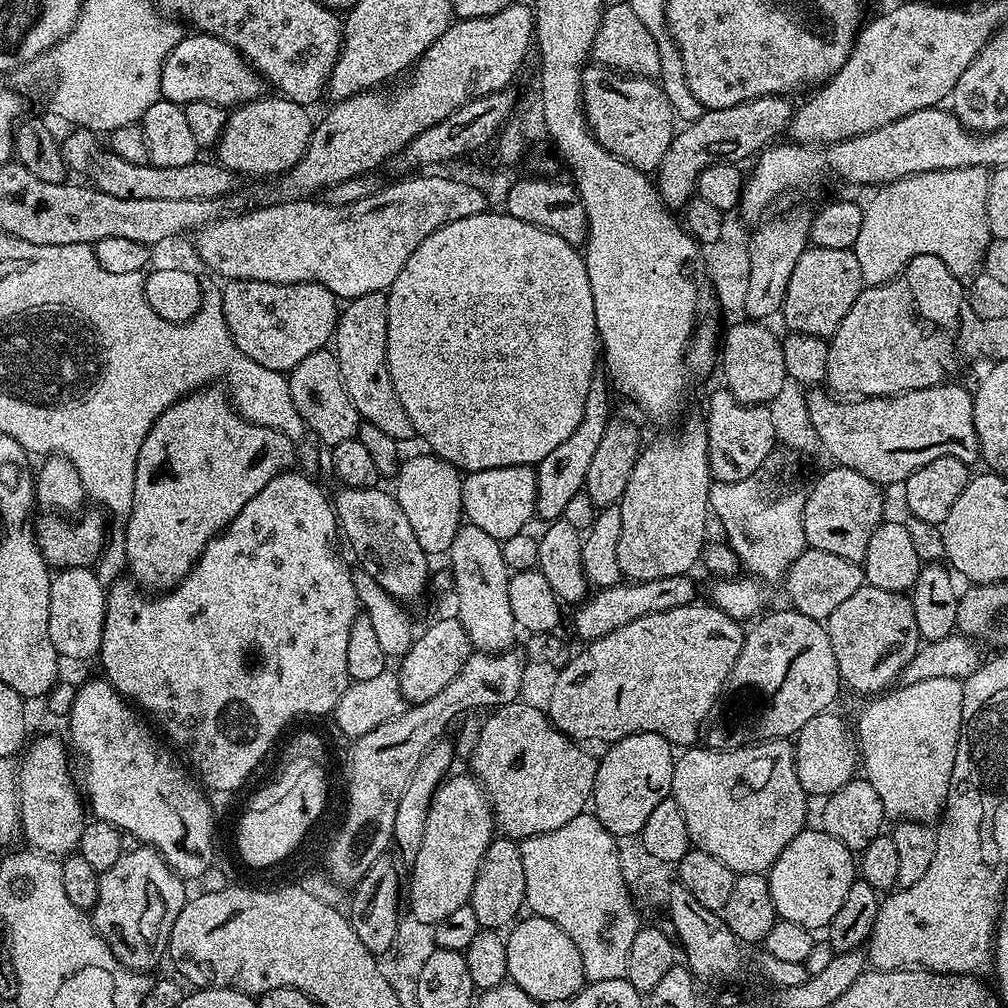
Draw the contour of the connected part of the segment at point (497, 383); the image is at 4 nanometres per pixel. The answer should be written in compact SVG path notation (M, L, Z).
M489 210L482 214L474 214L470 218L458 218L458 222L450 222L442 225L438 230L434 230L434 234L430 234L430 238L422 241L418 250L414 250L414 254L410 254L410 258L406 258L406 266L402 266L402 274L398 274L398 278L394 278L386 295L388 298L386 362L390 370L390 382L394 382L394 394L398 394L398 402L402 402L406 414L410 417L413 433L417 437L421 436L432 447L429 449L440 459L450 462L465 473L494 470L498 466L535 466L542 462L542 458L546 458L546 454L551 454L557 446L562 446L562 442L566 442L566 438L570 438L570 434L574 434L578 422L582 422L582 410L586 408L586 394L590 394L590 382L598 372L598 337L596 335L596 319L594 318L594 298L590 294L590 278L586 274L584 257L577 245L566 242L566 238L558 238L558 234L542 230L530 222L522 222L518 218L509 216L503 210L497 210L497 212Z

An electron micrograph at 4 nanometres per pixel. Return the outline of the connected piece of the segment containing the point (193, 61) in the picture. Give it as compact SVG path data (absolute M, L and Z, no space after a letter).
M203 34L185 35L164 60L161 70L161 92L163 99L181 106L197 100L214 102L228 110L259 100L262 95L262 81L252 65L241 56L240 51L217 36Z

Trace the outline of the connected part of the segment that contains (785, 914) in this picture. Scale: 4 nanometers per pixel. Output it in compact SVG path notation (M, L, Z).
M819 827L811 828L799 832L788 843L766 875L779 919L824 930L834 914L838 914L842 902L846 902L846 894L850 894L850 886L854 886L858 878L858 860L838 838Z

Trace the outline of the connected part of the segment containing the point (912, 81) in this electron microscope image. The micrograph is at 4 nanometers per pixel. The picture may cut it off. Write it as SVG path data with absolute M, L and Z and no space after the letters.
M900 4L877 20L863 25L856 38L856 47L840 68L815 89L816 92L804 105L797 107L788 124L787 135L795 143L809 146L827 146L878 130L914 110L926 110L943 105L962 78L962 70L986 46L993 32L1001 27L1004 12L992 4L981 12L963 12L960 8L943 8L940 4Z

